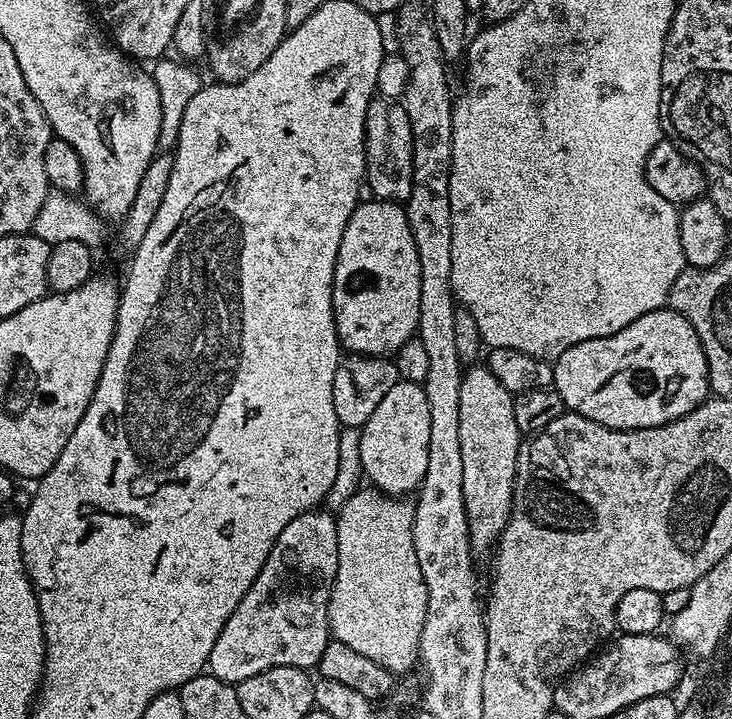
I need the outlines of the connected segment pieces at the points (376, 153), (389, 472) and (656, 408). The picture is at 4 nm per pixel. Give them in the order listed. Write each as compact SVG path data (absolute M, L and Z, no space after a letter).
M373 98L366 110L366 138L364 157L366 158L366 188L378 200L407 202L414 178L414 146L410 134L410 118L403 103Z
M399 379L385 395L360 428L360 457L362 458L363 479L378 492L397 498L415 493L422 478L426 478L426 461L430 454L430 402L426 402L423 384Z
M667 306L634 318L618 334L570 346L552 364L552 373L565 409L607 428L669 424L690 414L710 396L702 342L694 326Z

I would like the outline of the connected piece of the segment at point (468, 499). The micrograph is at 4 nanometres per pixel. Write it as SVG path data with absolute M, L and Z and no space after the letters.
M472 366L462 378L462 390L458 394L458 438L462 442L462 502L466 502L466 522L473 553L480 554L495 549L512 509L514 474L522 443L518 422L514 422L514 396L494 378L487 366Z

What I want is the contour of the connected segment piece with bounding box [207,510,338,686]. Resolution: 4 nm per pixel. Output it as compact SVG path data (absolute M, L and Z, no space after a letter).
M328 510L303 512L290 522L290 526L286 526L286 530L282 530L282 534L278 534L262 570L258 570L258 578L254 578L250 590L246 590L242 602L234 606L234 614L226 618L226 626L222 626L222 634L218 634L214 650L210 650L207 671L235 686L274 666L315 669L330 639L328 603L337 574L338 530L335 515Z

